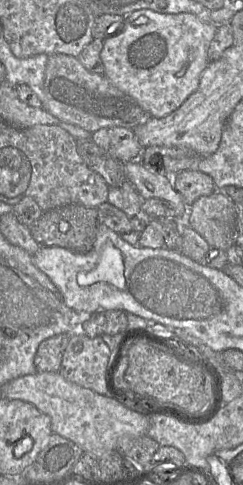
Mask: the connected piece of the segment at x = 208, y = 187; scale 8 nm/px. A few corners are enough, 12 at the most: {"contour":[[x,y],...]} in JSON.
{"contour":[[198,170],[172,176],[173,187],[189,207],[218,191],[213,179]]}

